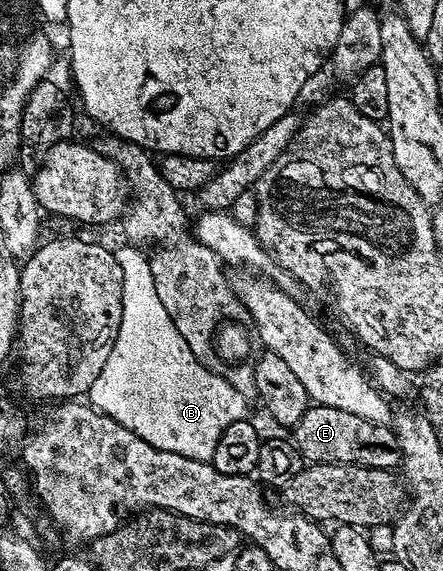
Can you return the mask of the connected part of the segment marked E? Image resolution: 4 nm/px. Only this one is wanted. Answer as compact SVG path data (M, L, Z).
M311 403L304 416L294 424L292 443L303 461L311 464L350 463L394 470L402 462L393 427L376 425L364 418L356 418L356 414L348 414L348 410L336 410L323 404Z

